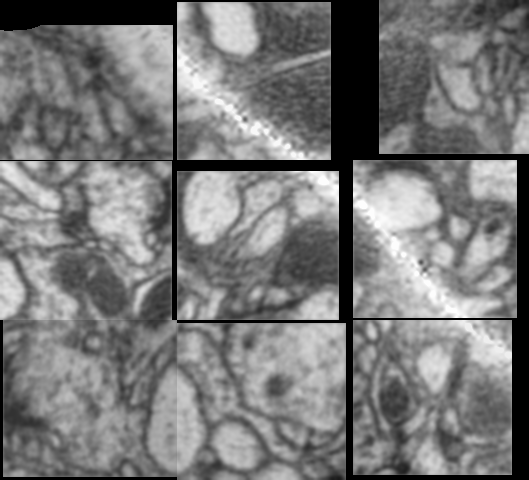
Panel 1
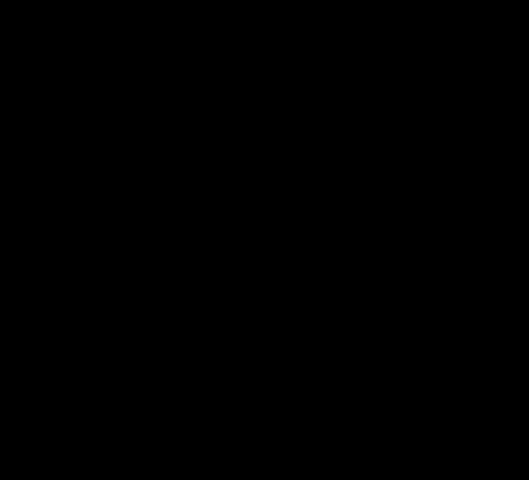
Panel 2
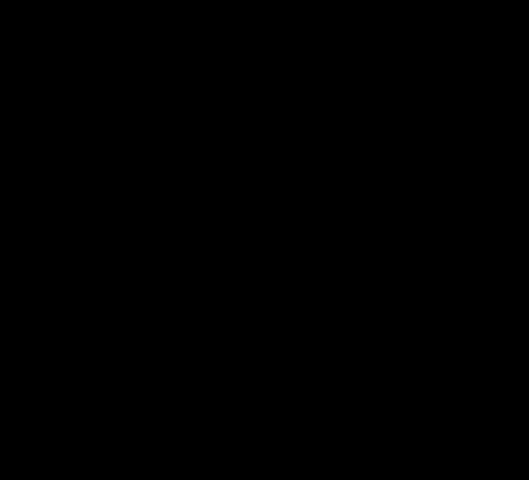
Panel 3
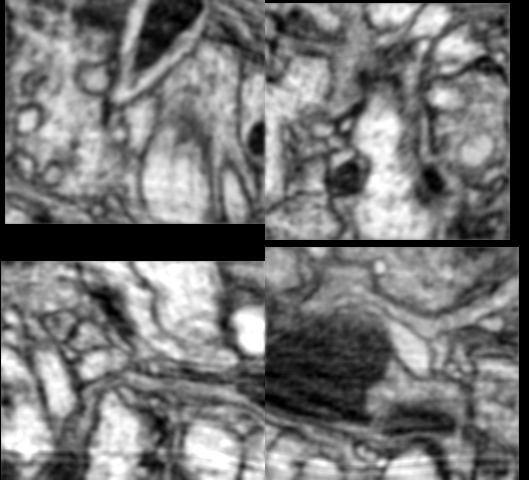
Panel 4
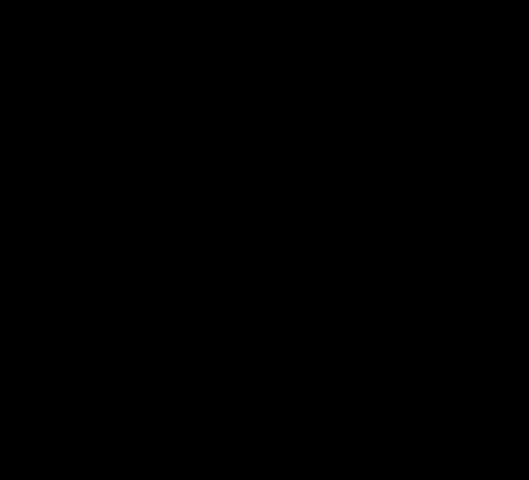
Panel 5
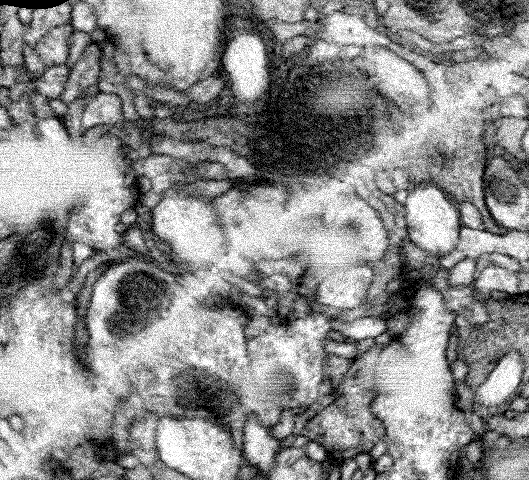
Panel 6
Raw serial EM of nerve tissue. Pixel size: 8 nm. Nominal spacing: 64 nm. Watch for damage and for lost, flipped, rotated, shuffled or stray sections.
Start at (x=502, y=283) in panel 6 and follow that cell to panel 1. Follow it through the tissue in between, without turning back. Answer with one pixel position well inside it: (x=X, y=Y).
(x=502, y=274)

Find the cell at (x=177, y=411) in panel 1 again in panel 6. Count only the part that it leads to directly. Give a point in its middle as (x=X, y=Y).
(x=196, y=447)

